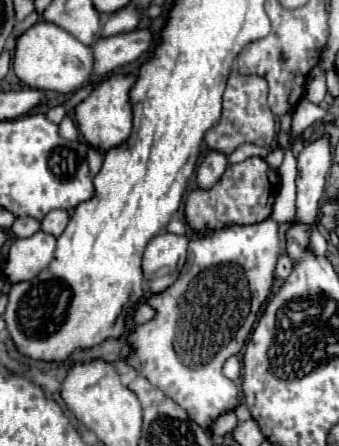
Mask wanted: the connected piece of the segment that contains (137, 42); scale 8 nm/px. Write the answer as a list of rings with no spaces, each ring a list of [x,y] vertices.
[[[137,29],[133,33],[99,39],[93,45],[95,75],[107,75],[121,65],[127,65],[127,63],[139,59],[145,51],[149,51],[151,41],[153,41],[153,33],[149,29]]]

